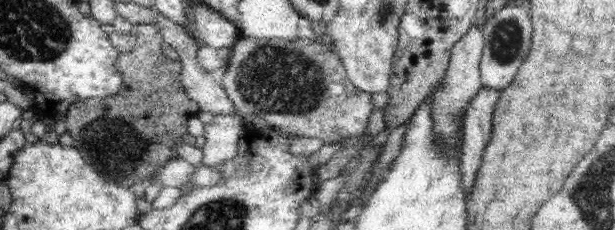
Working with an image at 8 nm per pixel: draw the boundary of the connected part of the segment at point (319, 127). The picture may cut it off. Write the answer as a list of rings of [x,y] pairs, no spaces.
[[[241,36],[231,47],[229,66],[220,84],[233,102],[235,115],[243,119],[248,113],[259,115],[270,127],[297,137],[317,137],[323,139],[325,144],[345,137],[362,136],[374,108],[369,93],[360,90],[347,78],[340,55],[319,39],[301,40],[297,37],[294,40],[259,40]]]

